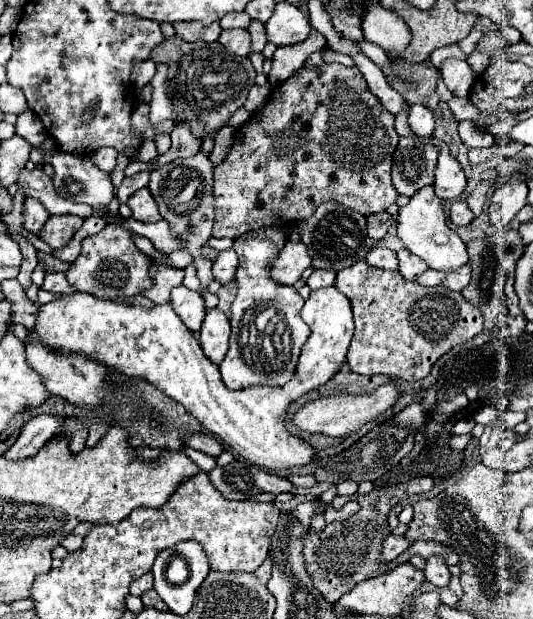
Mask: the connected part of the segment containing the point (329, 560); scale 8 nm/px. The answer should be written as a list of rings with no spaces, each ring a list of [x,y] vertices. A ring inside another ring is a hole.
[[[411,479],[401,485],[391,485],[391,487],[381,487],[373,489],[367,495],[357,495],[355,501],[361,505],[357,513],[353,513],[347,521],[333,521],[327,523],[323,531],[307,529],[303,537],[303,557],[307,565],[307,573],[313,579],[313,587],[329,601],[335,603],[339,601],[341,595],[349,593],[355,585],[361,581],[367,581],[371,577],[383,575],[381,569],[381,549],[383,549],[383,539],[391,533],[387,525],[387,515],[401,501],[401,491],[405,493],[403,497],[409,497],[413,493],[423,493],[433,487],[431,479]]]

